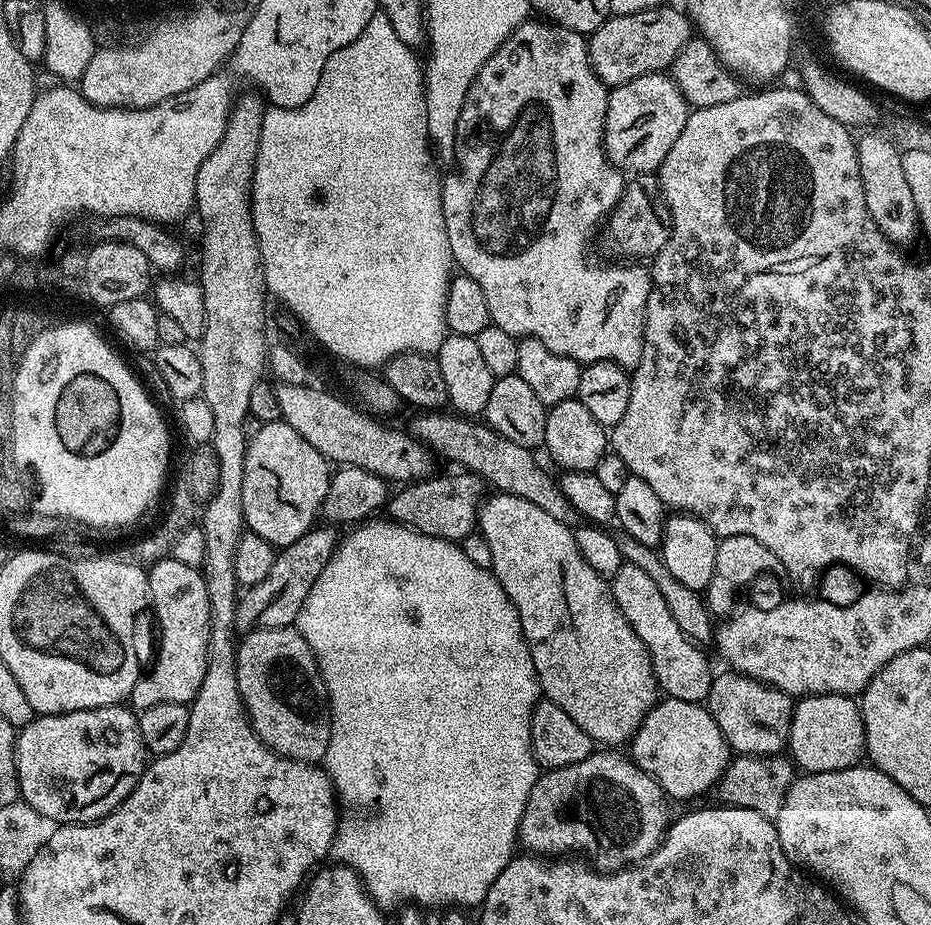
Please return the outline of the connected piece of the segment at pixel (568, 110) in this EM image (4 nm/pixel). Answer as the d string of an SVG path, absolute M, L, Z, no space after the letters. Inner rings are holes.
M529 18L524 21L506 42L502 42L495 54L478 70L470 90L466 94L466 102L462 106L462 114L456 123L456 169L442 180L442 210L446 218L446 234L450 238L450 250L455 267L463 275L474 278L478 286L482 286L482 294L486 298L486 306L490 310L490 321L497 324L506 334L514 337L533 336L545 343L554 354L562 354L566 358L576 360L587 366L594 362L609 360L626 370L635 370L642 358L644 345L644 319L646 318L646 302L652 289L652 274L640 262L620 262L624 264L591 264L588 261L588 247L592 244L592 235L596 227L603 225L606 218L612 215L616 204L624 196L626 176L608 158L604 149L604 127L606 126L606 110L608 109L609 85L603 84L598 74L592 69L588 57L588 42L583 32L575 32L561 24L545 22L540 18Z

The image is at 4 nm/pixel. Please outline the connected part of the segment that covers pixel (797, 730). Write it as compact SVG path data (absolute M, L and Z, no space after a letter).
M831 694L797 699L792 709L792 725L788 731L786 748L791 759L799 767L801 764L804 767L803 771L808 774L841 772L847 768L857 767L866 752L864 723L860 717L859 703L850 696Z

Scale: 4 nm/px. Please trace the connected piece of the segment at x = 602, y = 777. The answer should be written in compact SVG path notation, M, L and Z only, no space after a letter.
M596 750L574 766L562 766L537 775L534 790L520 819L519 843L532 854L576 854L581 848L602 872L643 862L660 841L670 823L664 805L666 793L620 750Z

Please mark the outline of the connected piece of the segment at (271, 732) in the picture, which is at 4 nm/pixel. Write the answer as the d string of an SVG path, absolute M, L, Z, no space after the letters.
M292 626L256 628L245 636L248 637L245 640L243 637L236 649L236 673L240 697L244 700L244 710L248 713L252 728L279 756L304 760L307 764L323 761L330 746L332 709L328 707L328 691L306 638L302 638L302 634Z

